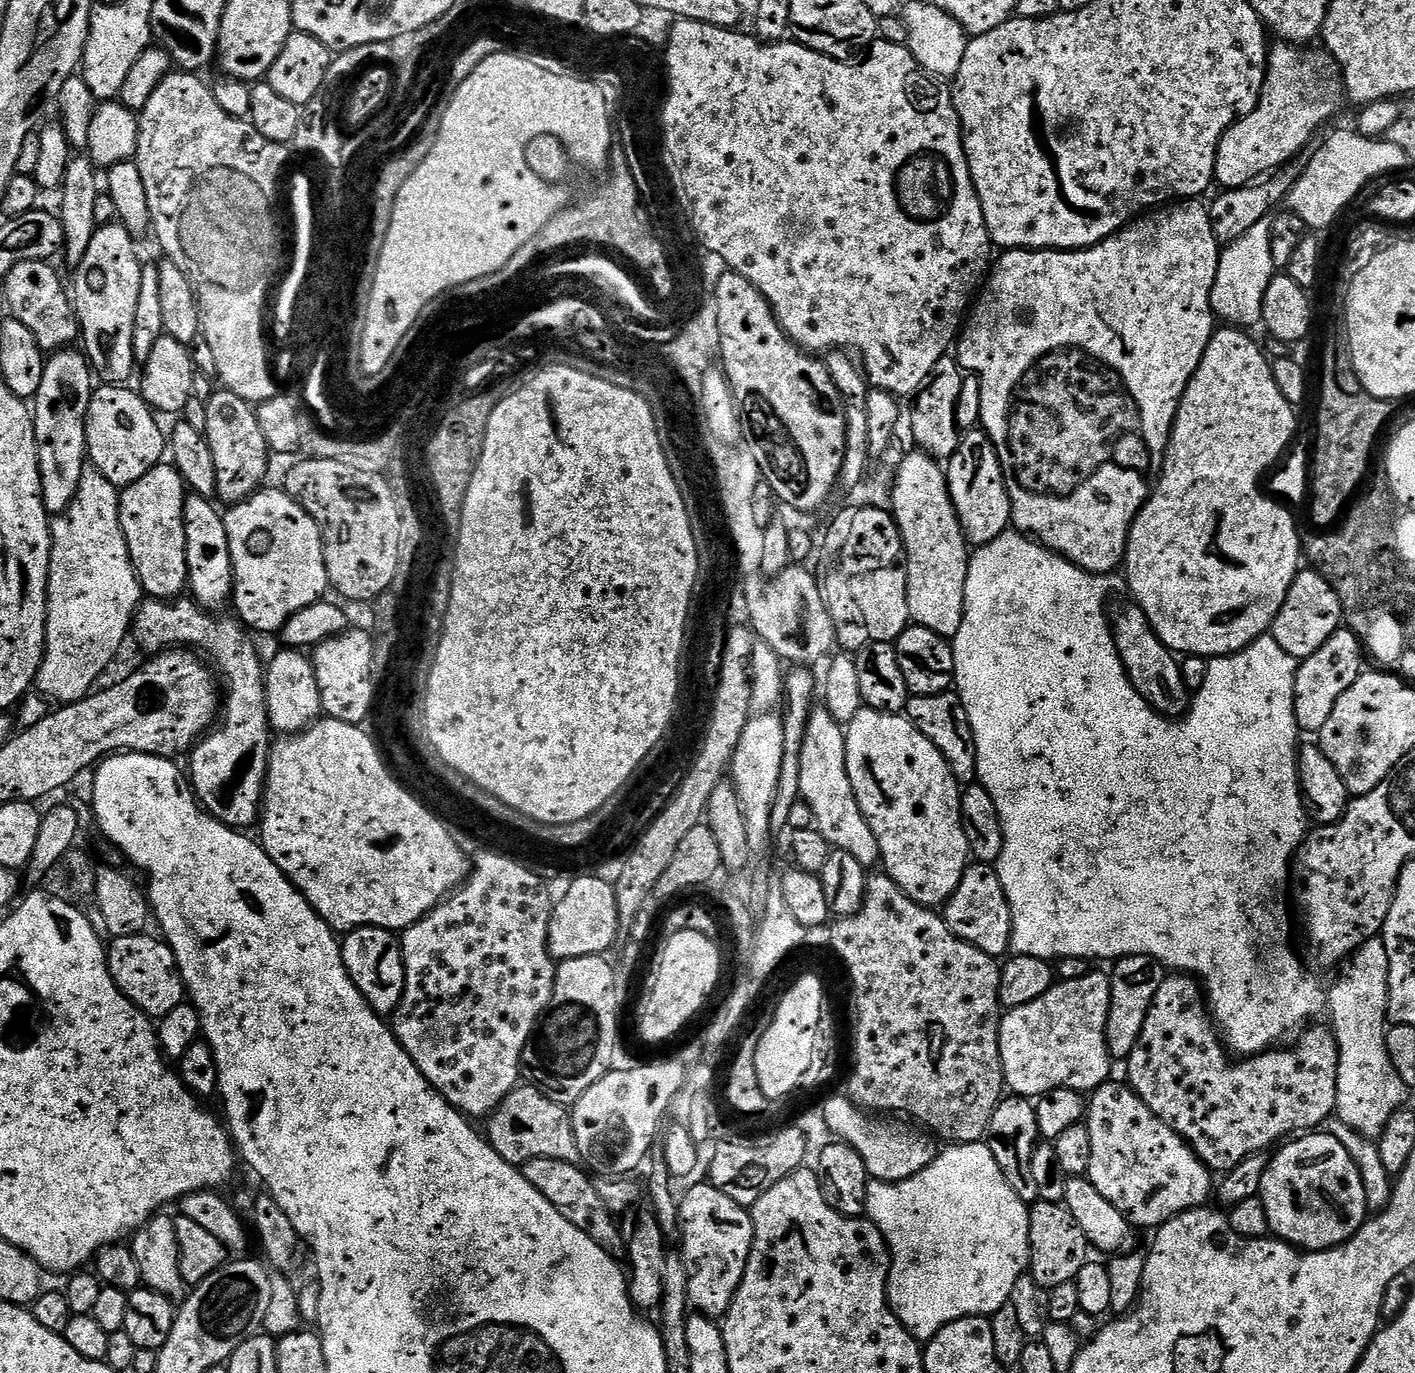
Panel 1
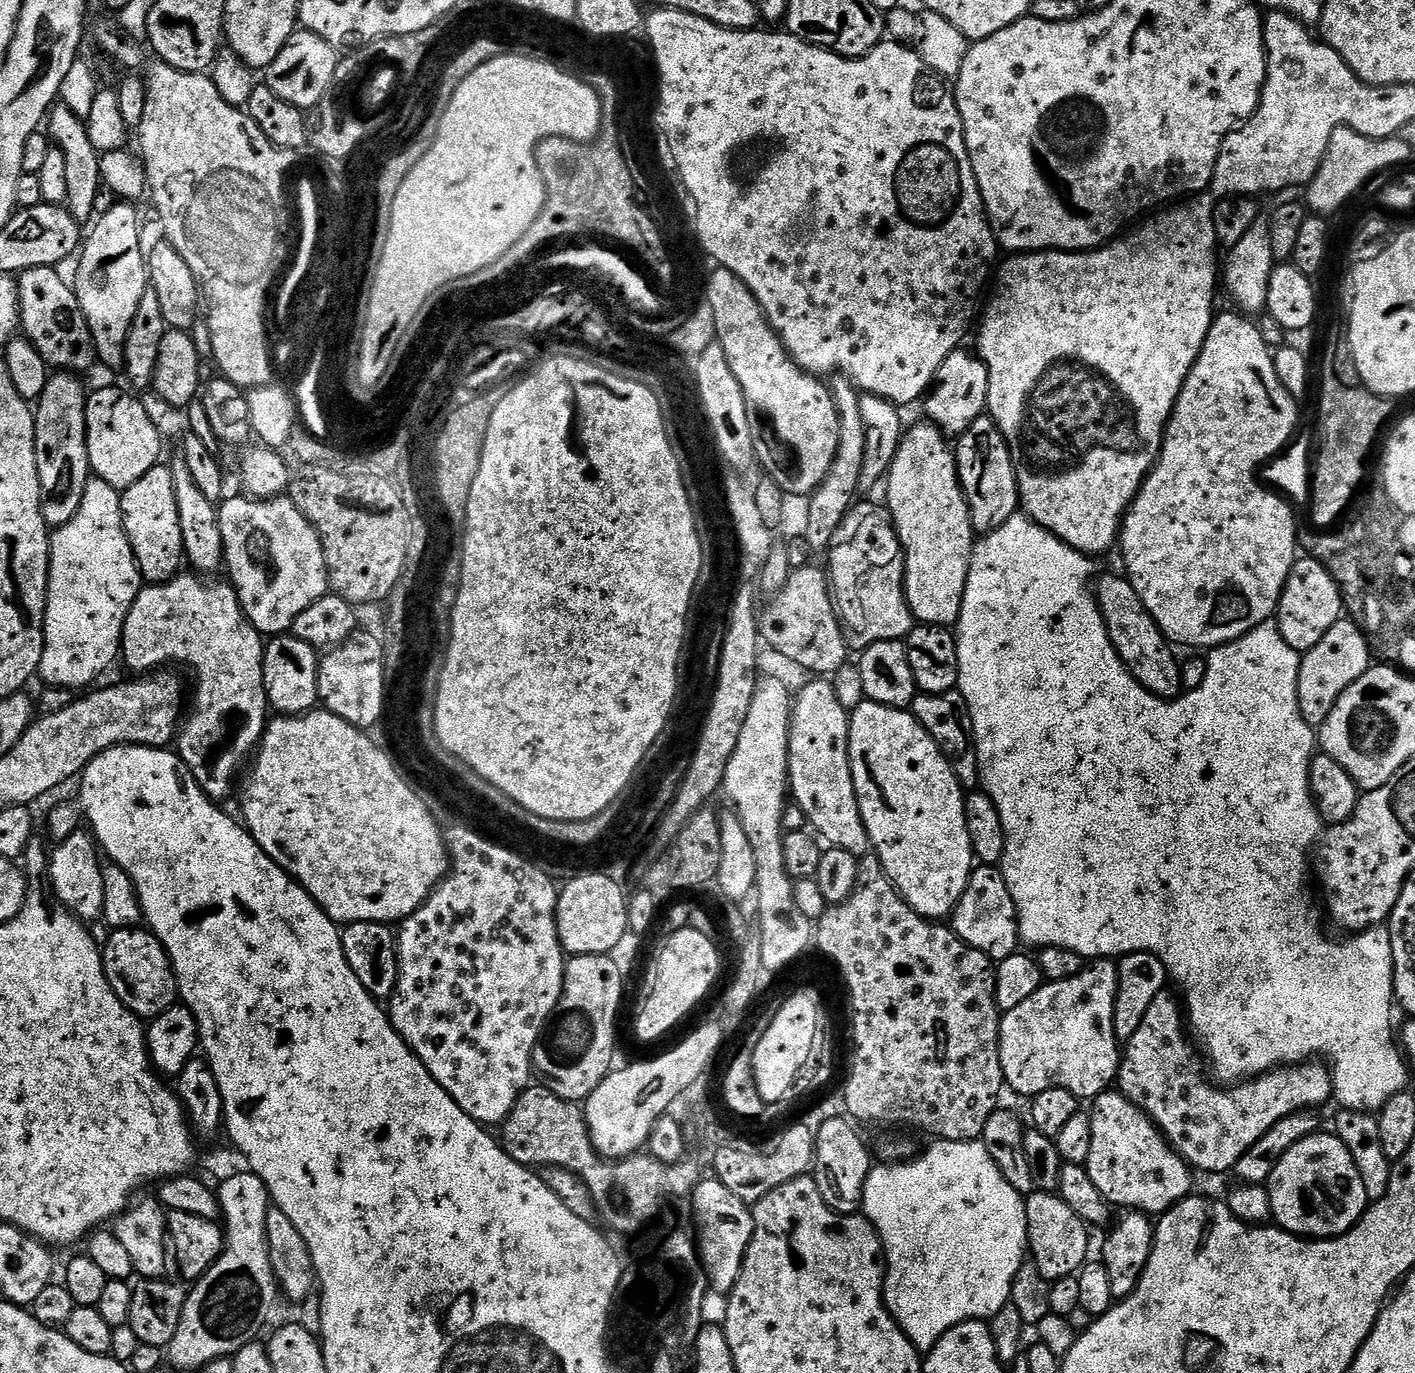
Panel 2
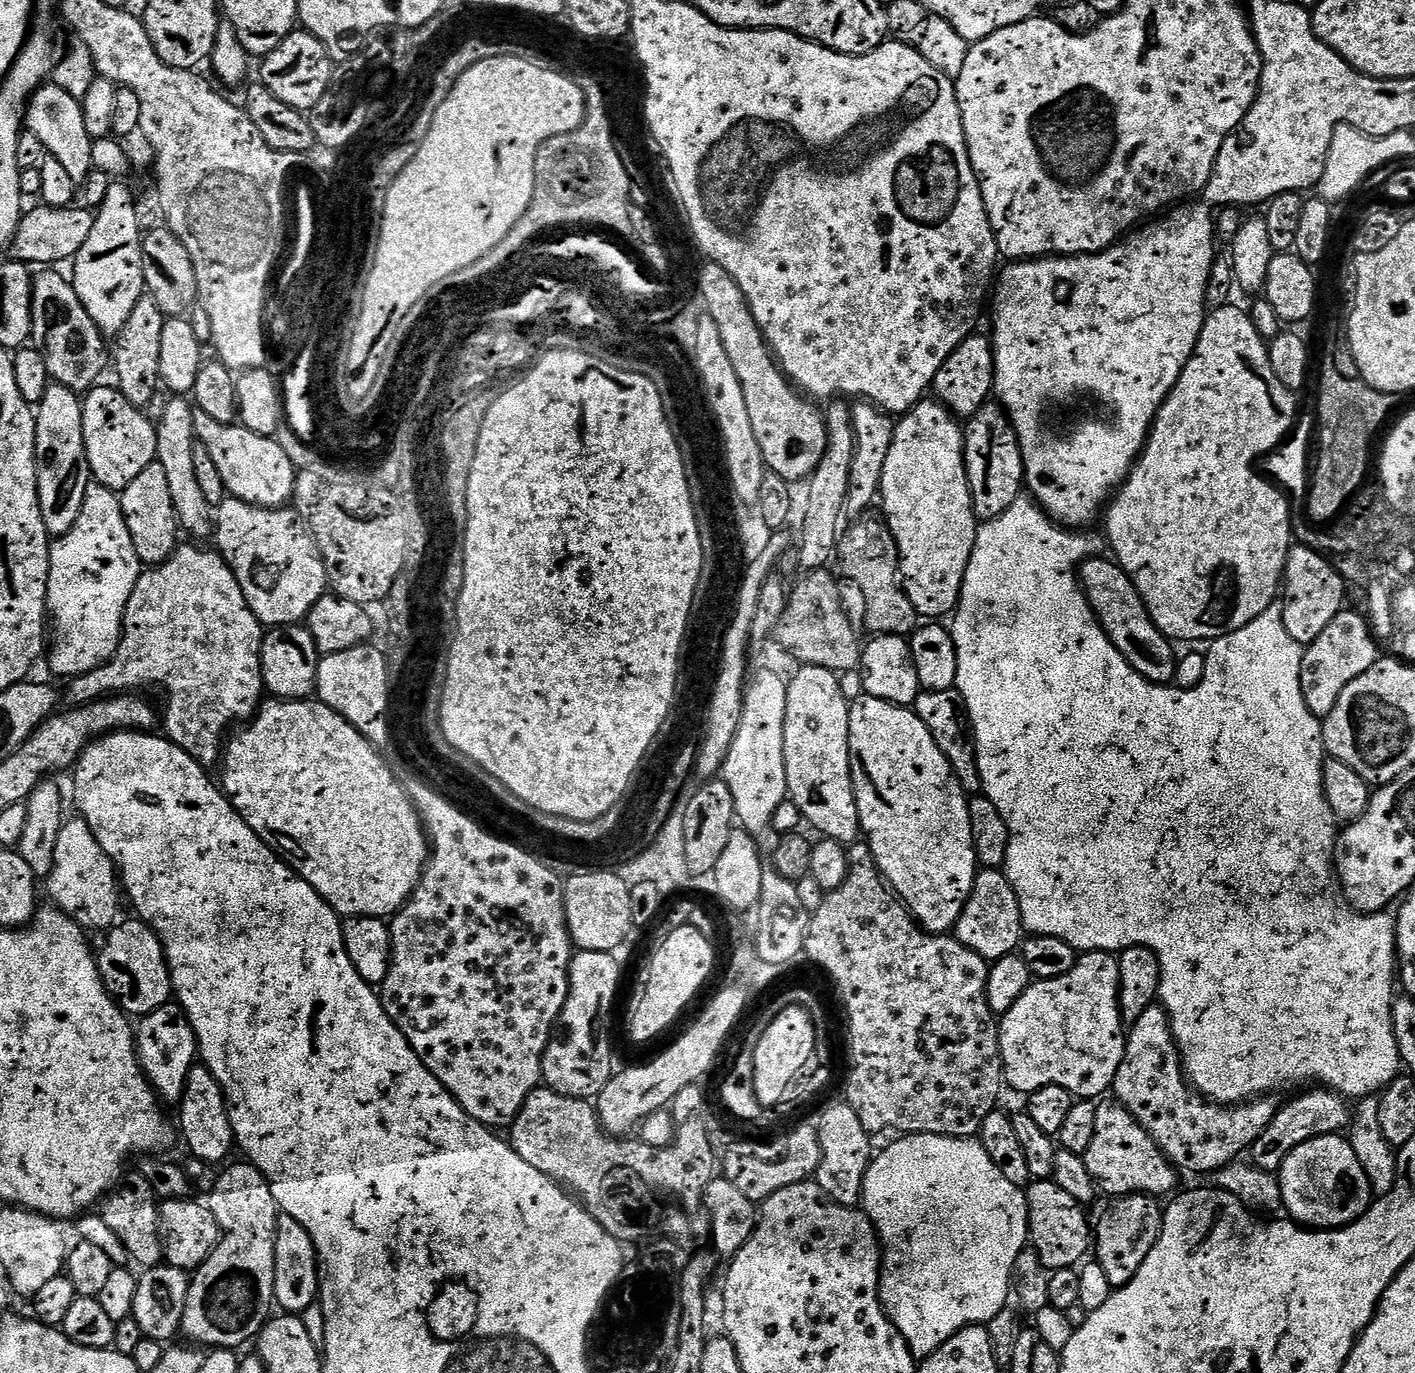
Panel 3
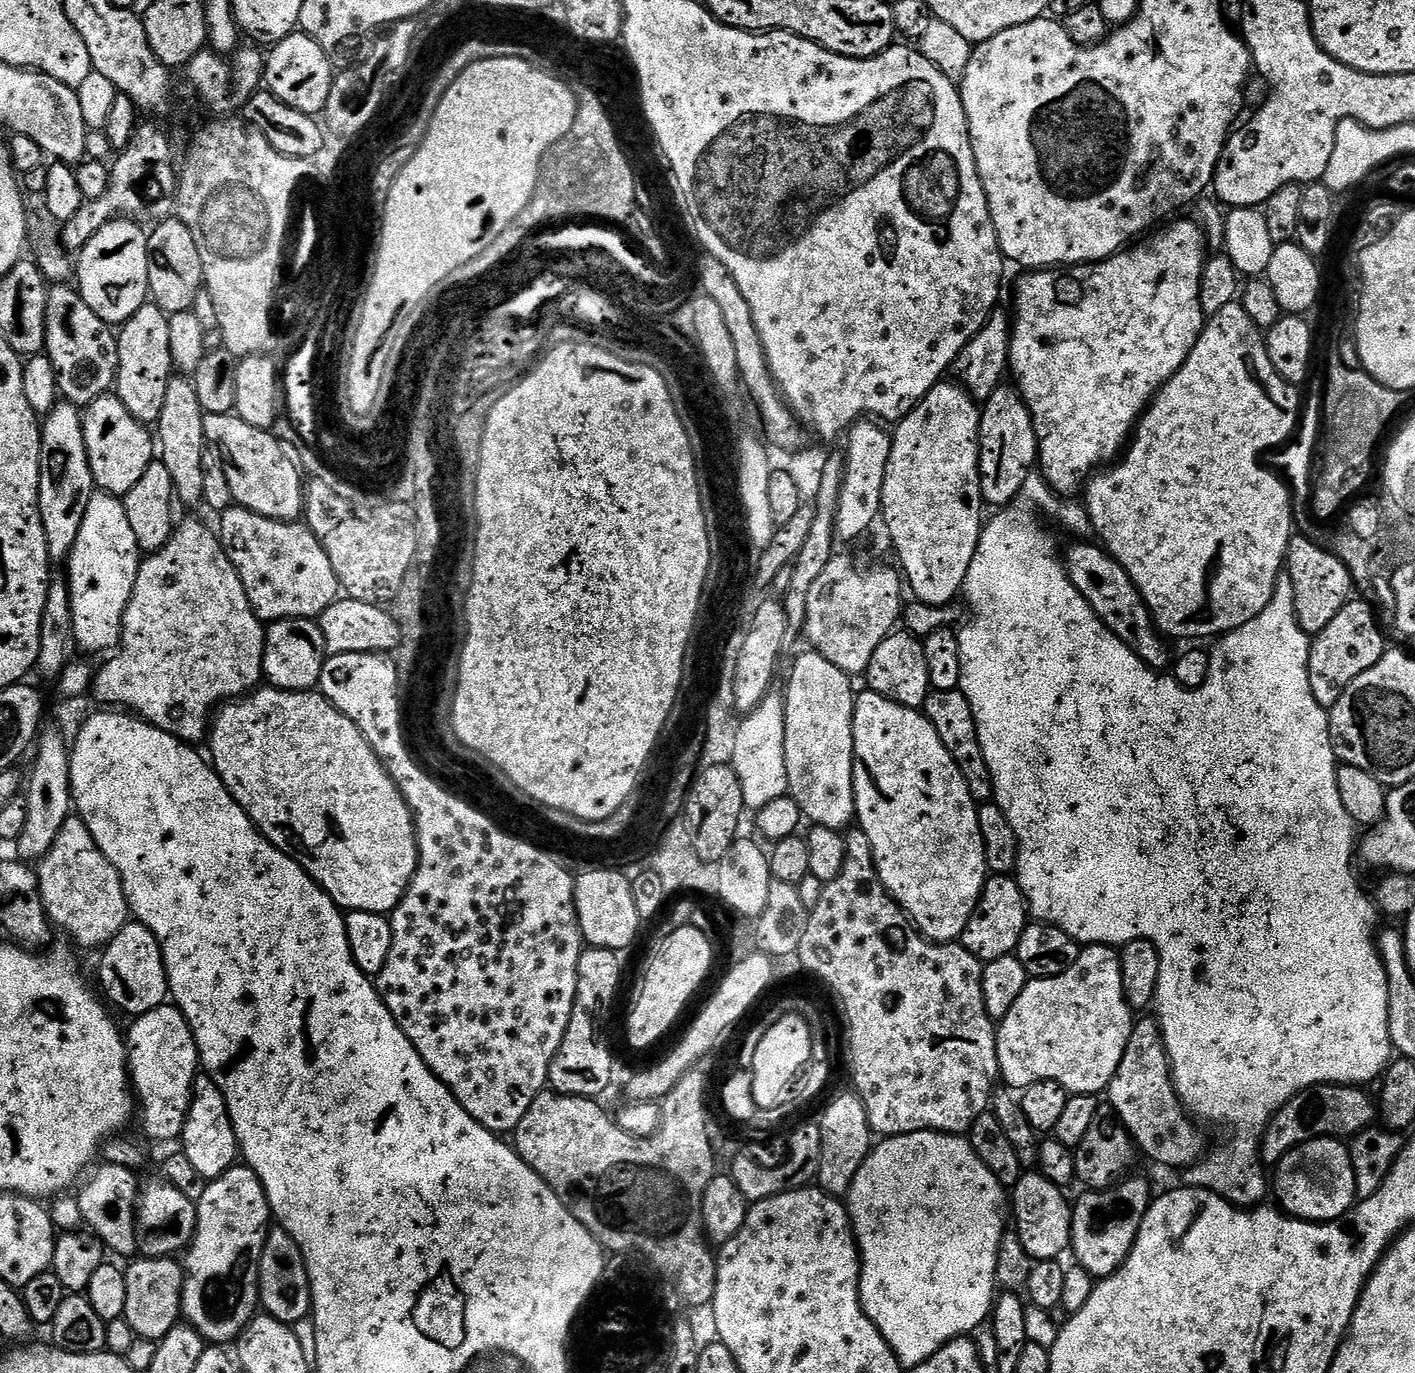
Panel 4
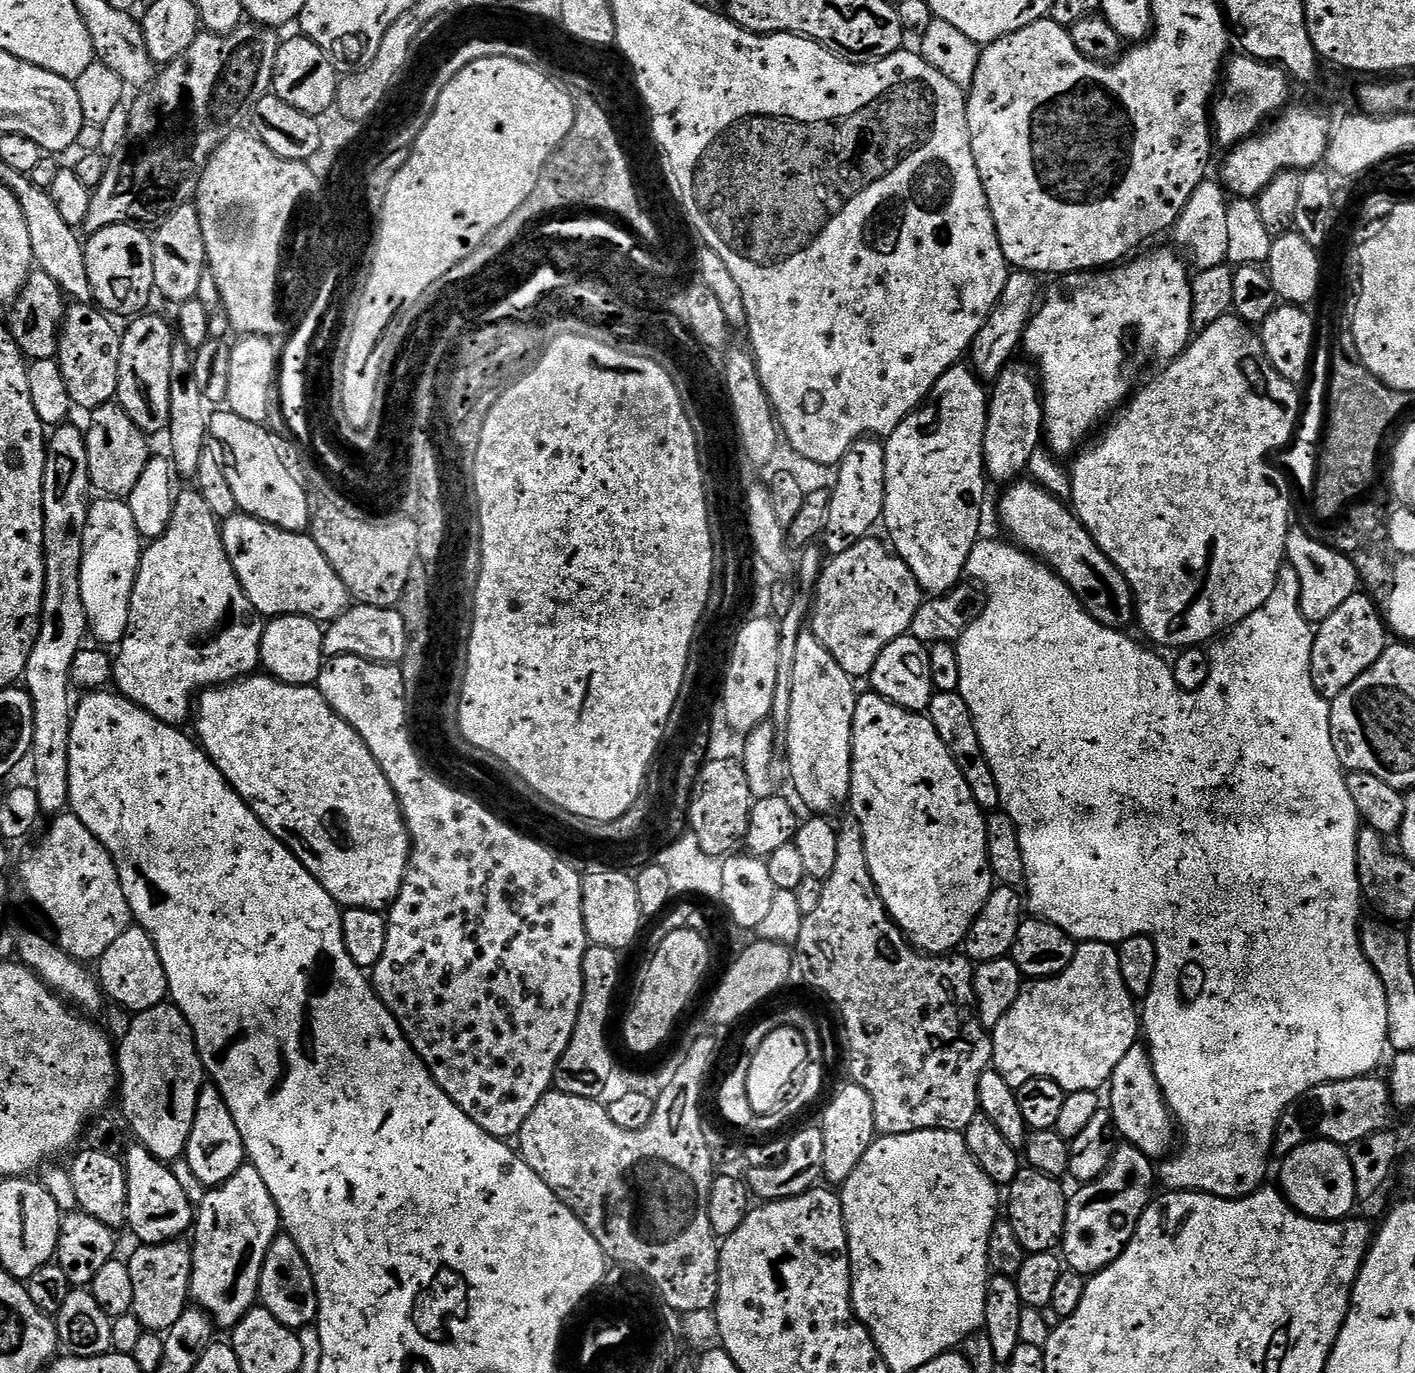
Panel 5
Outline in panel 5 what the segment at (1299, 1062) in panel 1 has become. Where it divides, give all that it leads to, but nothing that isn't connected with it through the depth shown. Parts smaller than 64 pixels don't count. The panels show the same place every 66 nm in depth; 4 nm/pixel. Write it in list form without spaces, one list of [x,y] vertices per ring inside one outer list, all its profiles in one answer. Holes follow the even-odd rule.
[[[1138,1042],[1130,1046],[1130,1050],[1126,1050],[1126,1055],[1122,1057],[1122,1062],[1114,1066],[1111,1088],[1112,1093],[1106,1096],[1106,1104],[1111,1111],[1112,1123],[1116,1126],[1119,1139],[1134,1145],[1147,1156],[1167,1157],[1177,1143],[1178,1128],[1158,1086],[1152,1056],[1143,1043]]]

